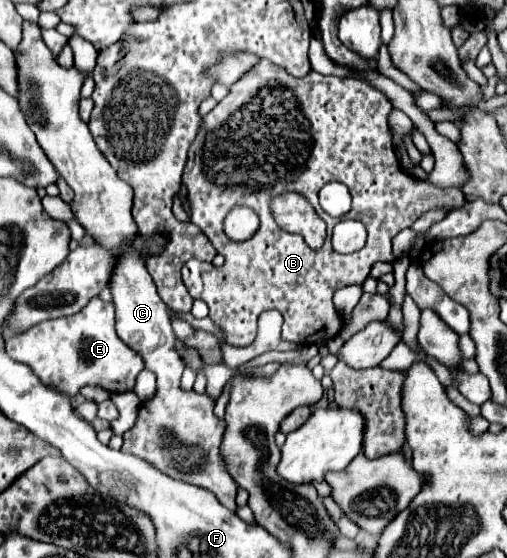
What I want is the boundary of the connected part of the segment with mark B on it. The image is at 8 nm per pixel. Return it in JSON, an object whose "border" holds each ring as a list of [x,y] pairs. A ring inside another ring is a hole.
{"border":[[[260,60],[258,66],[236,84],[232,84],[232,92],[204,116],[202,128],[188,152],[182,184],[188,190],[186,198],[190,202],[190,216],[194,218],[192,222],[204,230],[212,246],[216,246],[218,254],[226,258],[226,264],[222,268],[214,268],[211,263],[191,259],[182,267],[182,278],[190,290],[190,296],[200,298],[208,304],[210,316],[226,332],[228,344],[250,346],[256,340],[258,316],[264,310],[278,310],[282,314],[281,337],[286,341],[316,344],[334,338],[342,328],[342,320],[332,304],[332,294],[338,288],[362,284],[370,274],[374,262],[394,262],[392,238],[400,230],[412,226],[424,212],[444,208],[444,204],[448,210],[464,206],[466,200],[462,200],[460,188],[434,188],[426,180],[414,178],[402,170],[392,150],[392,136],[388,132],[390,110],[390,100],[366,80],[322,76],[314,70],[304,78],[294,78],[272,62]],[[332,180],[348,186],[352,194],[352,210],[344,214],[344,218],[364,220],[364,226],[368,230],[366,246],[352,254],[334,252],[331,243],[332,228],[342,218],[328,216],[318,204],[318,190]],[[290,190],[304,192],[304,198],[326,222],[326,244],[320,250],[310,248],[300,234],[290,234],[276,226],[270,210],[270,198],[278,196],[278,192]],[[234,206],[250,206],[260,218],[260,228],[256,230],[254,238],[246,242],[230,242],[222,230],[222,222]]]}

